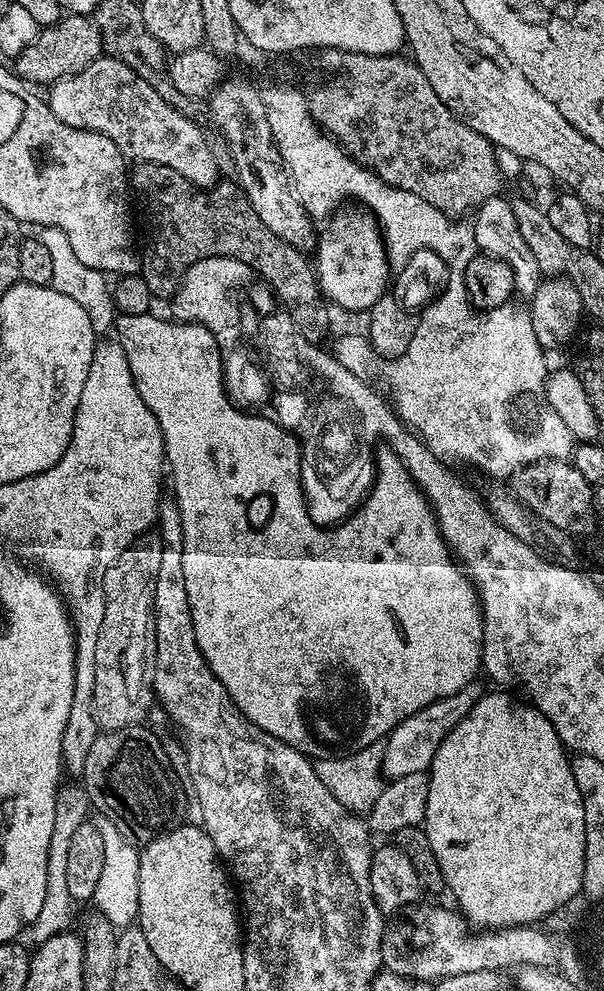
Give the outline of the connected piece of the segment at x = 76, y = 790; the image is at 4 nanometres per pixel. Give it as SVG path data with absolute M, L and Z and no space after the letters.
M65 783L56 792L54 802L54 828L50 830L48 857L46 858L46 892L42 898L42 910L38 910L38 918L29 924L26 936L33 940L33 945L39 946L60 932L69 931L72 920L74 901L66 886L66 853L70 850L70 838L74 838L78 826L82 826L89 819L90 805L88 796L79 783Z

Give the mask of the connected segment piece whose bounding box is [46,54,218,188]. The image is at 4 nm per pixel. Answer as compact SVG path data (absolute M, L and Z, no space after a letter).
M101 54L94 62L90 62L90 66L86 66L86 70L57 80L51 85L49 92L52 93L46 96L47 106L62 122L66 122L66 126L102 133L110 138L110 142L114 142L114 146L118 146L118 150L129 161L145 160L170 166L170 170L178 170L182 178L199 188L210 188L217 183L214 154L210 154L210 146L206 146L206 138L202 138L198 126L194 126L190 118L186 118L181 112L174 110L174 106L165 102L154 90L154 86L150 86L150 82L146 82L136 73L135 68L115 56Z

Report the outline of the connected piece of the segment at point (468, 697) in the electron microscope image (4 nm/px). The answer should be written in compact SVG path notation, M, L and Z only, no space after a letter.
M477 678L471 680L458 694L450 698L436 700L430 706L410 714L403 722L399 724L394 731L388 733L383 741L384 745L384 770L391 779L397 780L406 774L425 772L432 767L432 760L436 752L442 746L444 739L452 733L454 726L474 710L476 703L486 695L486 687L483 679Z

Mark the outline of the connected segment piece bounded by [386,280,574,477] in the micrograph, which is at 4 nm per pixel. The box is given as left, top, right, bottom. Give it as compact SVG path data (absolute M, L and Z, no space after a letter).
M456 280L456 336L416 335L411 347L386 369L401 421L437 453L469 460L492 476L511 477L541 460L567 461L574 452L570 430L548 400L550 367L544 361L545 349L535 337L529 309L514 303L474 310L464 280Z

